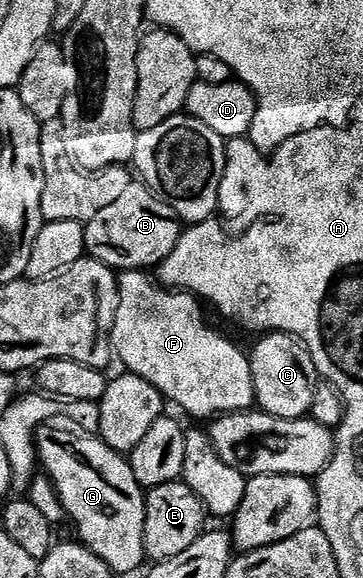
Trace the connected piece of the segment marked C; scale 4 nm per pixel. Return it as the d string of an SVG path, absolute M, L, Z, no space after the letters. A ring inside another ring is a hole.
M271 331L249 352L252 385L257 406L269 415L300 419L310 415L310 406L320 386L320 376L312 361L312 353L286 331Z

